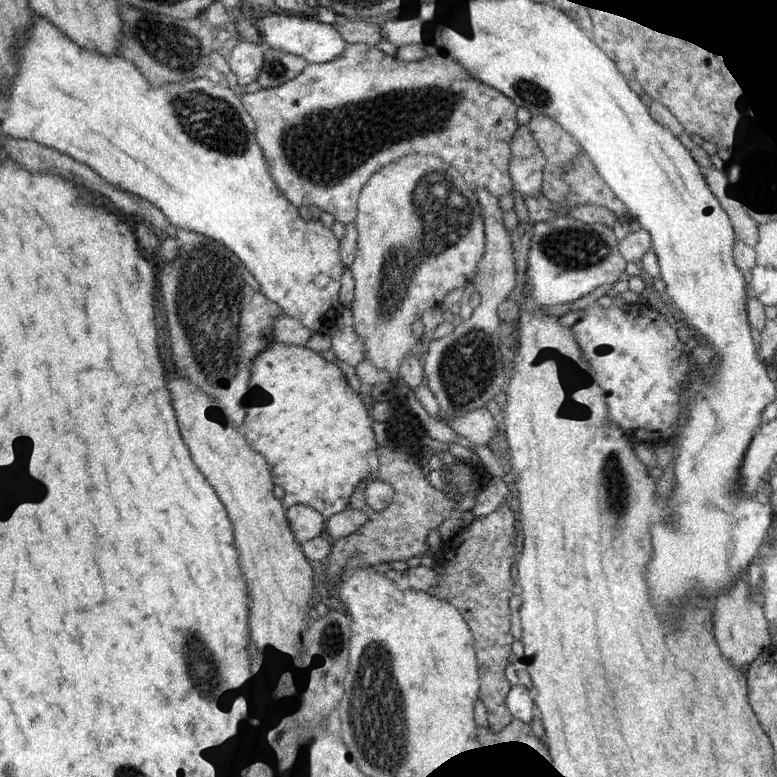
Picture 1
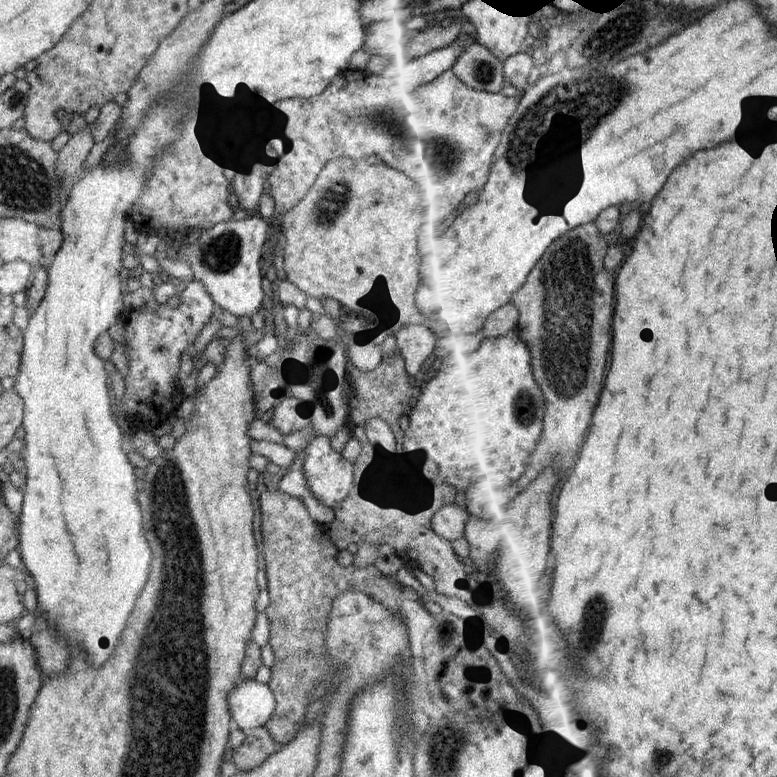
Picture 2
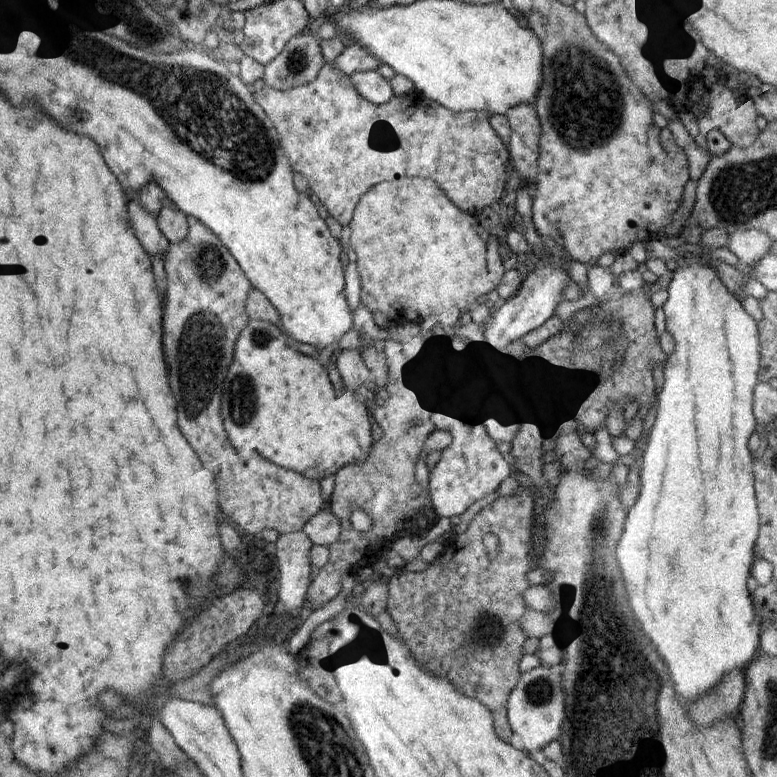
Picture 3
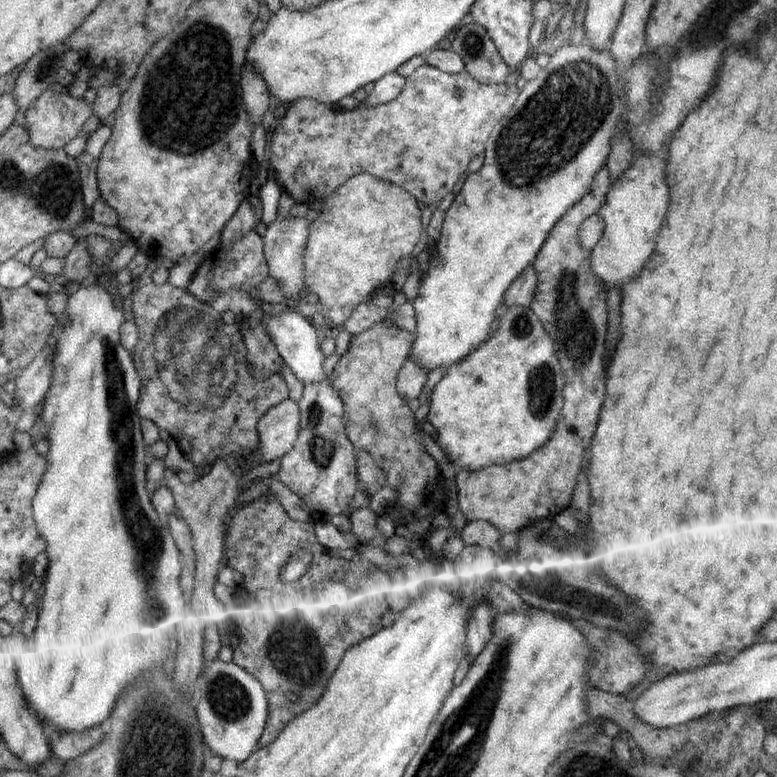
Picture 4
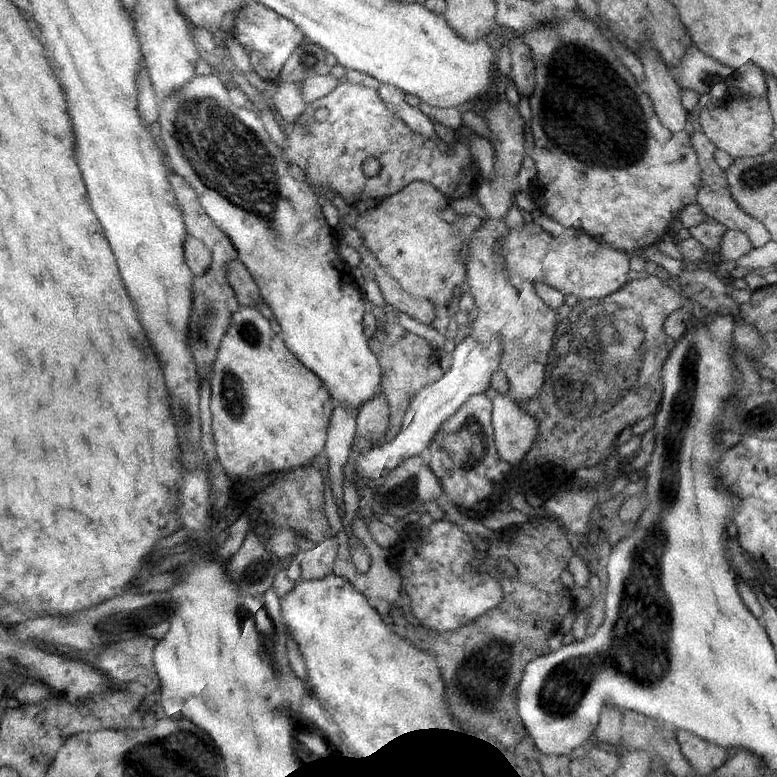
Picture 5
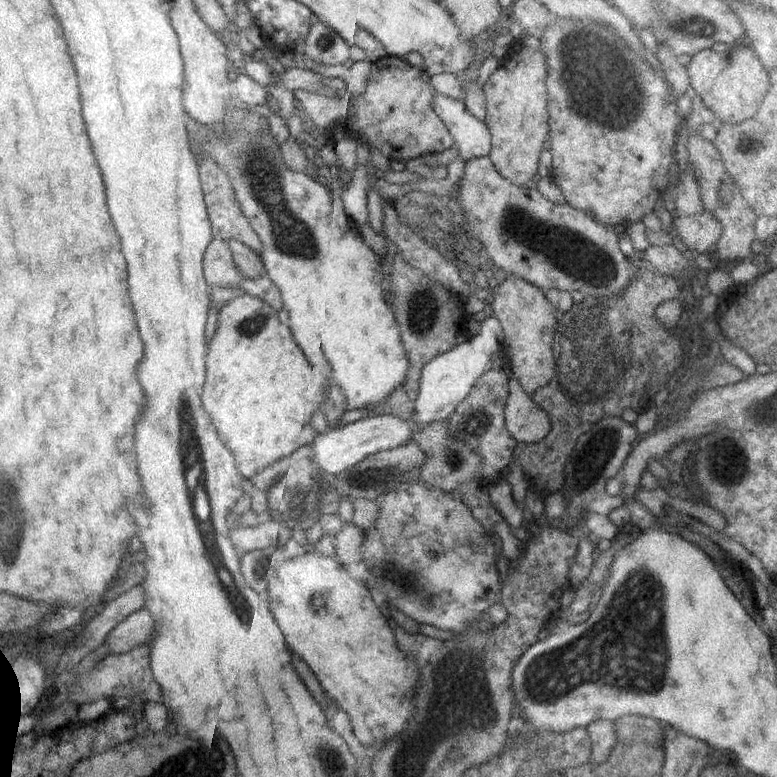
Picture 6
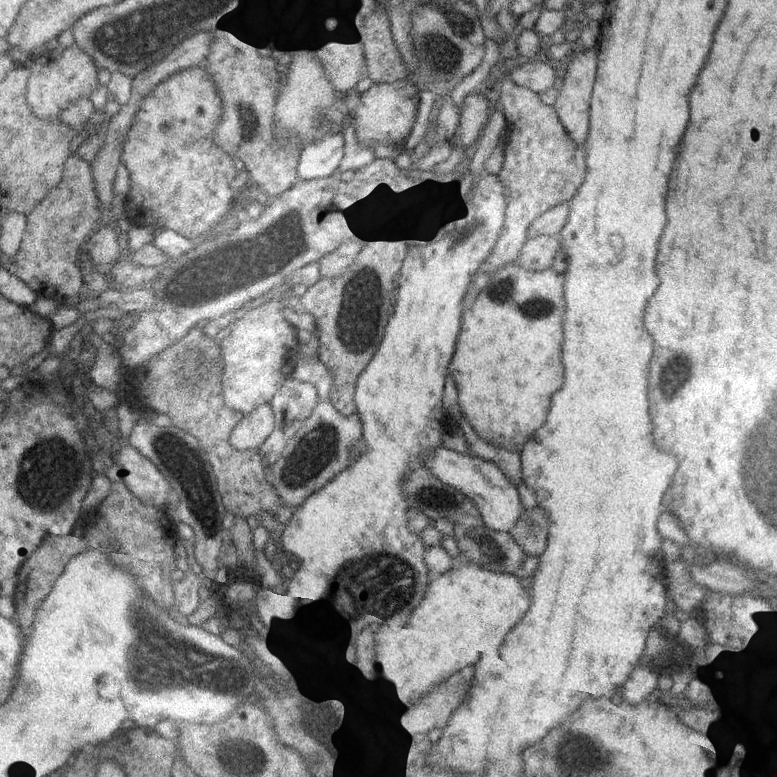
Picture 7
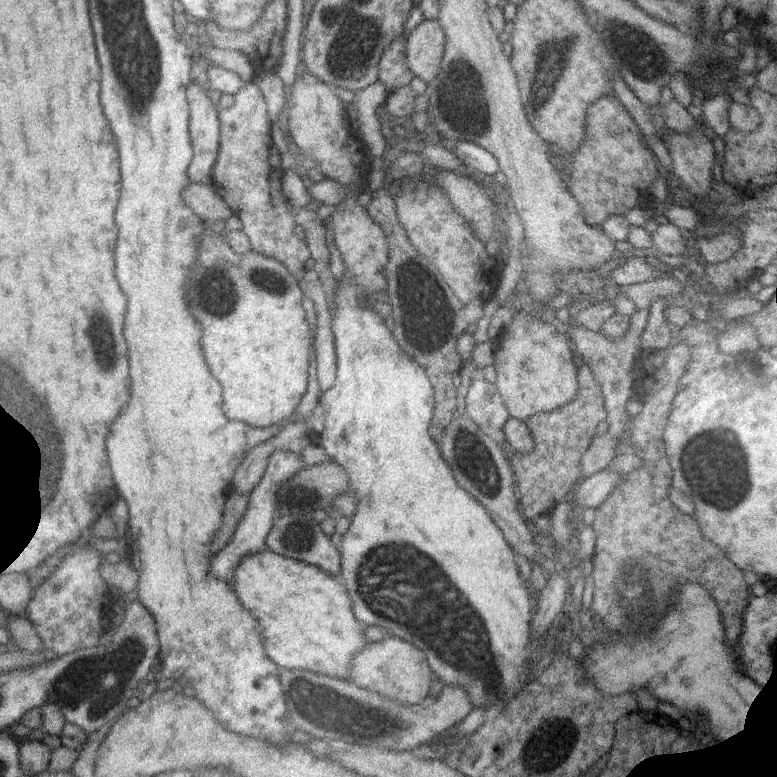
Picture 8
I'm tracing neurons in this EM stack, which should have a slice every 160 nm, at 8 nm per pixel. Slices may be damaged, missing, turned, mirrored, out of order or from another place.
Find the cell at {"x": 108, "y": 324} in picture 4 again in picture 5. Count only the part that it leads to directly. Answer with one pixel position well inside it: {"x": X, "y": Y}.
{"x": 679, "y": 644}

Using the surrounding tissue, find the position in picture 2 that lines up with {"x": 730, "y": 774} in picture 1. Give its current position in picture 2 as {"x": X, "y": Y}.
{"x": 48, "y": 753}

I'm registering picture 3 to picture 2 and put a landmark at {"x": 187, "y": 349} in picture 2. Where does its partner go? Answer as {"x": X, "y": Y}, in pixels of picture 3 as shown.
{"x": 594, "y": 351}

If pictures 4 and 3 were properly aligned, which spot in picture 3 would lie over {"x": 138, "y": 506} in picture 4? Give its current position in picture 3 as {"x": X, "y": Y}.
{"x": 653, "y": 502}

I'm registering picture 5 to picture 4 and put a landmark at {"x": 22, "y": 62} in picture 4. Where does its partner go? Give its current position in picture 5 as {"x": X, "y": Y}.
{"x": 771, "y": 81}

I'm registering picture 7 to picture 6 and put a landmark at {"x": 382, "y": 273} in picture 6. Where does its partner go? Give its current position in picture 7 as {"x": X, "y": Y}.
{"x": 401, "y": 282}

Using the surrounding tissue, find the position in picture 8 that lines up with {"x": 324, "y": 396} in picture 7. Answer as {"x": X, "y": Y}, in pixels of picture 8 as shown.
{"x": 453, "y": 400}

